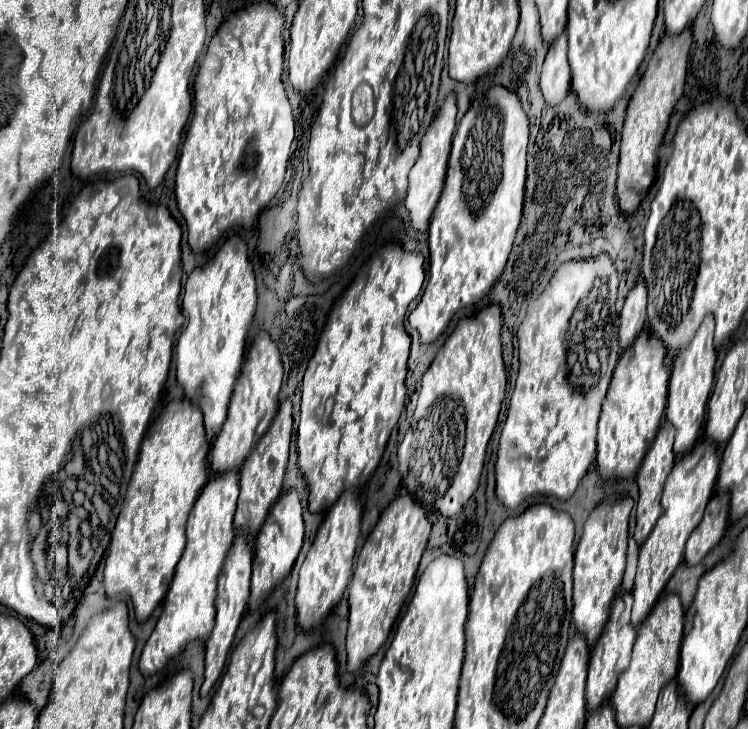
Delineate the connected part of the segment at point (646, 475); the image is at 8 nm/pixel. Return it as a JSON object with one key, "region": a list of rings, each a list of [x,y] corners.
{"region":[[[667,421],[661,425],[649,453],[645,455],[643,459],[643,465],[637,473],[637,485],[639,485],[639,503],[637,503],[637,529],[635,529],[635,541],[641,545],[651,529],[655,527],[659,515],[663,513],[661,509],[661,493],[663,493],[663,485],[665,485],[665,479],[669,475],[669,471],[673,469],[673,463],[675,463],[675,453],[673,453],[673,439],[675,439],[675,429],[673,425],[669,425]]]}

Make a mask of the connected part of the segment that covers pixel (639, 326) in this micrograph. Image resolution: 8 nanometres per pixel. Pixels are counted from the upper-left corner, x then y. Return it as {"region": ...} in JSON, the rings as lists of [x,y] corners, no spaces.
{"region":[[[637,281],[637,285],[629,291],[625,307],[619,315],[619,343],[623,351],[629,345],[633,345],[637,335],[643,331],[645,317],[647,317],[647,289],[643,281]]]}

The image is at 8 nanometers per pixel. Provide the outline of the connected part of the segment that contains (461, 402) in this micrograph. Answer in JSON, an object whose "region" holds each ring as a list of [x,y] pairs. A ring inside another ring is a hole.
{"region":[[[489,305],[455,327],[423,375],[411,429],[399,445],[397,455],[403,485],[417,503],[445,517],[461,513],[463,505],[479,487],[487,443],[495,431],[507,387],[507,369],[501,355],[501,325],[501,309]],[[419,459],[425,459],[425,479]],[[433,459],[437,459],[437,465],[443,463],[443,469],[429,469],[429,465],[433,467]]]}

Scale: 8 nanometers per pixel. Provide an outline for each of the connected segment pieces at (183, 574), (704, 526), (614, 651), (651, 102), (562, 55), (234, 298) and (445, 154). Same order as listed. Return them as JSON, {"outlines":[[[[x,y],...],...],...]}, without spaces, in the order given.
{"outlines":[[[[229,471],[213,477],[201,491],[199,499],[193,505],[193,511],[187,521],[187,547],[177,563],[173,583],[167,591],[163,613],[157,621],[155,631],[143,647],[139,669],[143,675],[153,675],[161,671],[175,655],[179,655],[191,641],[207,641],[215,625],[215,593],[217,577],[223,569],[227,551],[233,545],[235,529],[233,515],[239,497],[239,473]]],[[[715,495],[709,501],[709,509],[705,509],[701,525],[697,525],[697,533],[693,533],[693,537],[689,537],[687,541],[685,563],[689,567],[697,565],[709,553],[709,549],[713,549],[719,543],[727,527],[727,515],[729,515],[729,497]]],[[[619,593],[611,605],[611,615],[609,621],[603,629],[603,635],[599,637],[599,641],[595,643],[593,651],[591,651],[591,661],[589,661],[589,677],[587,677],[587,709],[593,711],[597,707],[601,707],[601,703],[609,701],[615,687],[617,687],[617,679],[619,673],[623,673],[623,669],[629,665],[631,659],[631,649],[635,643],[635,627],[631,627],[629,623],[629,615],[631,615],[631,605],[633,605],[633,597],[629,593]]],[[[685,29],[681,35],[665,35],[657,45],[643,79],[639,81],[623,125],[623,139],[621,139],[621,157],[619,157],[619,179],[617,179],[617,201],[619,209],[625,215],[637,211],[639,203],[647,195],[653,179],[655,179],[655,165],[657,165],[657,149],[665,137],[669,117],[673,113],[675,103],[683,95],[685,75],[687,75],[687,61],[689,61],[689,47],[691,47],[691,31]]],[[[559,35],[547,53],[543,73],[541,73],[541,91],[547,105],[559,105],[571,89],[571,71],[567,61],[567,35]]],[[[231,237],[205,267],[191,271],[183,293],[183,313],[187,321],[177,341],[177,383],[183,387],[185,397],[201,407],[209,441],[225,423],[233,385],[245,361],[247,333],[255,309],[257,283],[247,257],[247,243],[241,237]]],[[[449,95],[445,99],[439,115],[433,119],[431,127],[427,129],[425,137],[421,139],[419,159],[415,161],[413,169],[409,171],[409,193],[407,193],[407,199],[405,199],[405,207],[409,211],[413,229],[417,229],[417,231],[429,229],[433,209],[435,209],[435,205],[441,197],[441,191],[443,191],[445,173],[447,173],[447,159],[449,159],[449,153],[451,153],[451,141],[453,141],[453,133],[455,133],[455,115],[457,115],[455,97]]]]}

